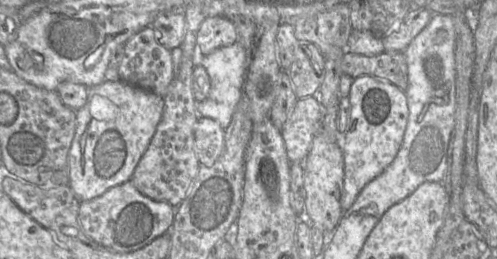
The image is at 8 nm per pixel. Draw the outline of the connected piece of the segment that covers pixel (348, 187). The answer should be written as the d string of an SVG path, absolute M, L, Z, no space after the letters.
M372 75L355 78L348 97L351 104L350 121L341 139L344 157L343 212L352 206L365 185L392 163L402 145L409 117L406 93Z

